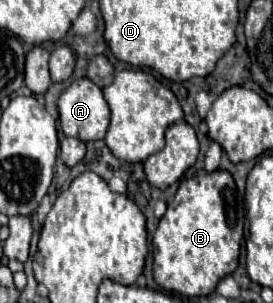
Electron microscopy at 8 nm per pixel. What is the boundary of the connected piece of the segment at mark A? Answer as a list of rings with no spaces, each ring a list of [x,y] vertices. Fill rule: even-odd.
[[[88,77],[74,81],[58,99],[60,125],[64,135],[82,141],[98,141],[106,137],[110,109],[102,89]]]

